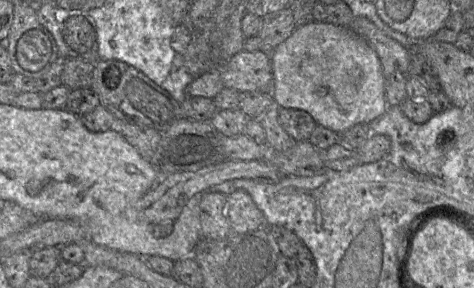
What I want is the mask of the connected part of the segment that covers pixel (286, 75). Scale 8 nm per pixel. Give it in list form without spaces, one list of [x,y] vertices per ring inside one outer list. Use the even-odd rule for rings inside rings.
[[[328,21],[298,26],[288,39],[270,54],[272,84],[270,93],[280,108],[300,109],[309,113],[317,123],[342,135],[356,124],[371,124],[385,114],[385,77],[379,57],[372,46],[347,26]]]

